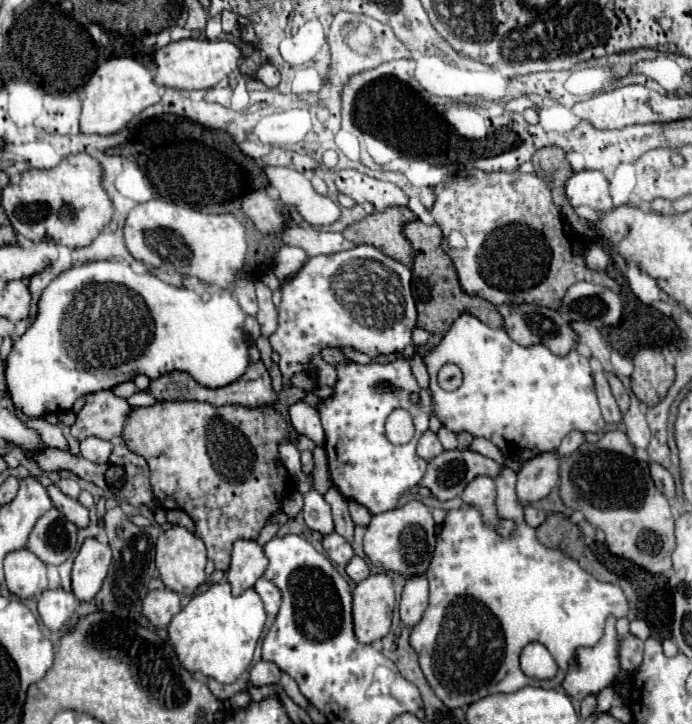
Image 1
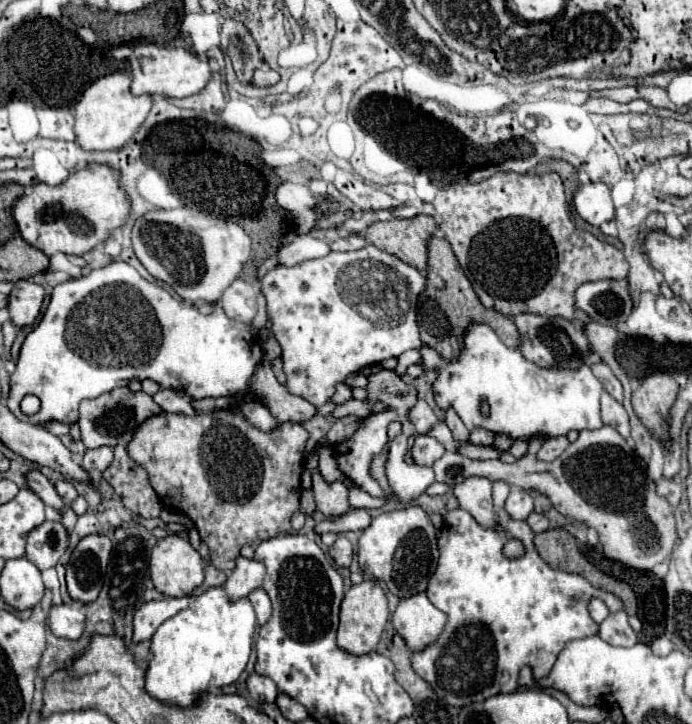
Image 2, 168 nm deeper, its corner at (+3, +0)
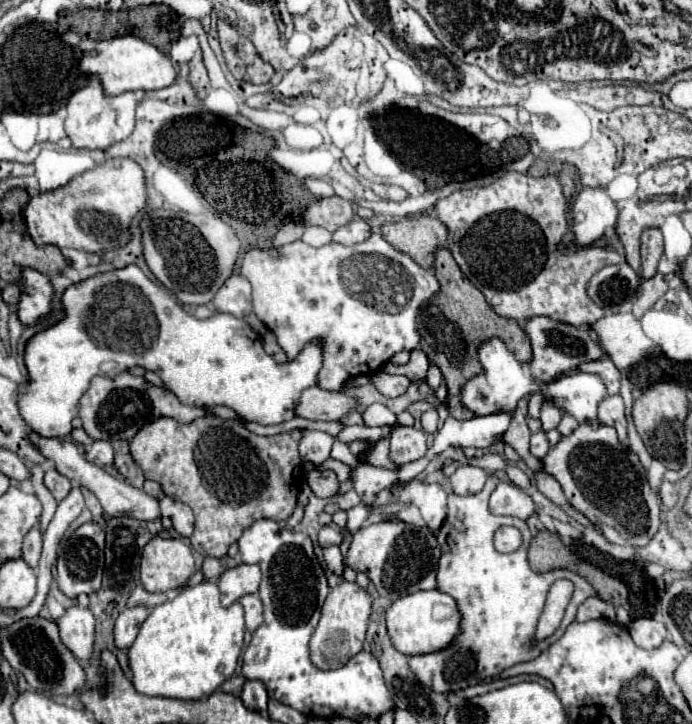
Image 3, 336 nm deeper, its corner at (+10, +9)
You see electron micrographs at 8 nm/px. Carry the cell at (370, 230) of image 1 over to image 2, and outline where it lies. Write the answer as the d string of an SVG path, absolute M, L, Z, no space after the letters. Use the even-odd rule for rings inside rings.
M417 215L413 219L391 219L373 223L365 237L375 247L397 255L419 271L427 269L427 243L437 231L433 217Z

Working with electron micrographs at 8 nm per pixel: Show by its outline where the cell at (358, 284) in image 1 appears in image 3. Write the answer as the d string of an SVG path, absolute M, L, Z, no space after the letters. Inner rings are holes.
M372 234L368 240L354 246L330 242L314 248L298 240L278 250L248 250L240 272L252 284L254 314L276 334L288 360L294 360L312 340L322 344L322 368L316 386L328 392L340 392L348 378L382 370L384 362L400 350L410 352L418 348L420 334L416 328L416 314L420 306L438 292L434 270L424 270L408 254L392 248L380 234Z

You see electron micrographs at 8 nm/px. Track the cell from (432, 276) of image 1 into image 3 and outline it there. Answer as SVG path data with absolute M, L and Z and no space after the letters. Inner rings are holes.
M438 248L434 254L434 272L436 280L440 284L440 292L428 300L428 306L422 308L418 314L418 330L420 330L420 348L428 354L428 358L438 364L442 370L446 384L448 384L448 396L450 396L450 414L454 418L466 420L472 418L474 414L462 408L460 404L460 388L466 380L478 376L482 372L482 366L478 364L478 344L486 338L498 336L506 342L506 346L518 356L520 362L530 360L530 340L520 328L520 324L512 318L502 318L498 316L484 300L482 292L466 280L466 276L460 272L458 264L454 262L452 254L446 248Z

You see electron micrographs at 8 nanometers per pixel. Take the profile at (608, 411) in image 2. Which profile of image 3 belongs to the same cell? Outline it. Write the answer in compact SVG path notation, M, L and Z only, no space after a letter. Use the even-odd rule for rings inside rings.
M620 394L606 396L598 404L598 418L602 424L614 426L620 440L626 438L626 416L624 416L624 402L622 402Z

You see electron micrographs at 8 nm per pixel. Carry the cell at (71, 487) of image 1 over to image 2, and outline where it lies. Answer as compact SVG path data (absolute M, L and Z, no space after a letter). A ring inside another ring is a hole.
M59 479L59 481L55 481L55 489L57 489L57 493L61 495L61 499L63 499L65 503L71 503L71 501L77 499L77 491L75 491L73 483L67 481L67 479Z

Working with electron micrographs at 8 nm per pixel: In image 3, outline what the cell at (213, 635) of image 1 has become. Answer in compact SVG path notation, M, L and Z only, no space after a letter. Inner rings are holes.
M200 582L176 598L156 606L140 626L130 646L132 684L146 696L206 700L234 674L244 642L244 608L240 602L224 608L214 582Z

